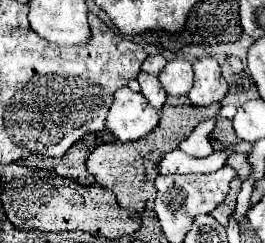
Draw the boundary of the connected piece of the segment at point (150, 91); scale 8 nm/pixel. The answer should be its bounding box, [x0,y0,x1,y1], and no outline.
[136,72,166,110]

